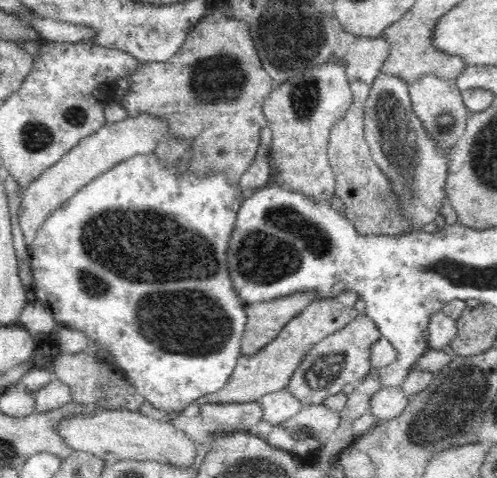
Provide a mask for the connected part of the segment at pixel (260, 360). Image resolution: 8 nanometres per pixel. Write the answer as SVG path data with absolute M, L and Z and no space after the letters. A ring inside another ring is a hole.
M320 299L308 304L302 313L290 320L275 337L260 352L250 356L238 356L238 364L234 368L230 380L222 386L219 391L206 394L197 400L197 404L204 403L230 403L230 402L252 402L260 401L262 396L270 392L278 392L287 388L291 374L294 374L304 355L315 345L324 340L326 336L342 330L359 313L354 307L346 307L334 299Z

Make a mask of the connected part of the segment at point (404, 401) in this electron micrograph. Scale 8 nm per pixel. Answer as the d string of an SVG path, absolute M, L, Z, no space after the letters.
M401 387L380 388L370 400L370 411L380 421L398 418L408 404L409 397Z

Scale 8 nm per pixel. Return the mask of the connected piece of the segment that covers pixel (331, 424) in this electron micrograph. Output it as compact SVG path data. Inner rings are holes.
M310 404L280 425L298 439L296 450L299 454L296 456L302 457L322 446L334 434L340 420L340 413L326 408L326 405Z

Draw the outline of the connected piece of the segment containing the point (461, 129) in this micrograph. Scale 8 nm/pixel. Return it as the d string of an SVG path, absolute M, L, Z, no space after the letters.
M433 74L422 76L418 82L409 85L409 95L414 114L422 121L426 134L437 142L438 148L449 150L464 136L469 112L454 79L442 80Z

